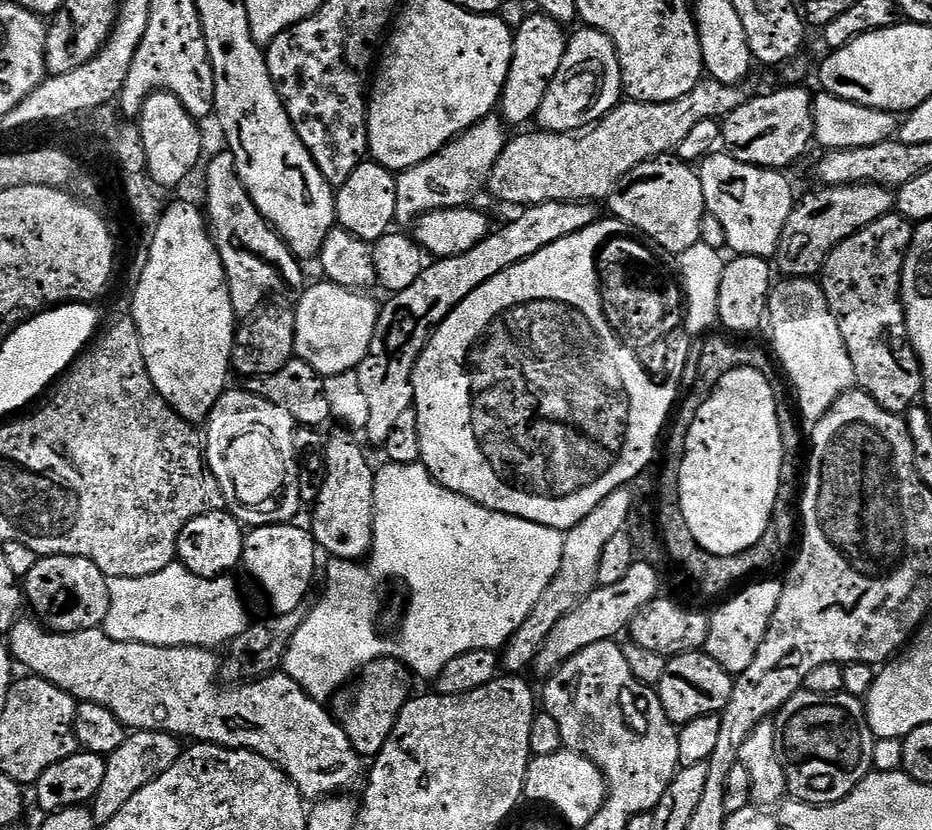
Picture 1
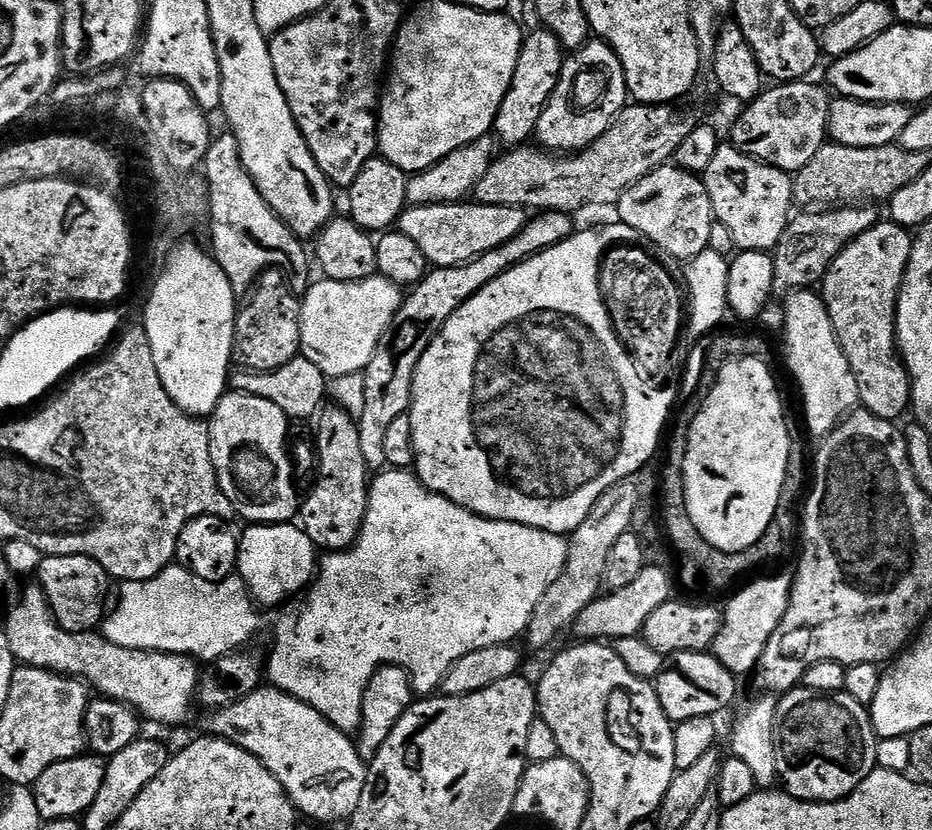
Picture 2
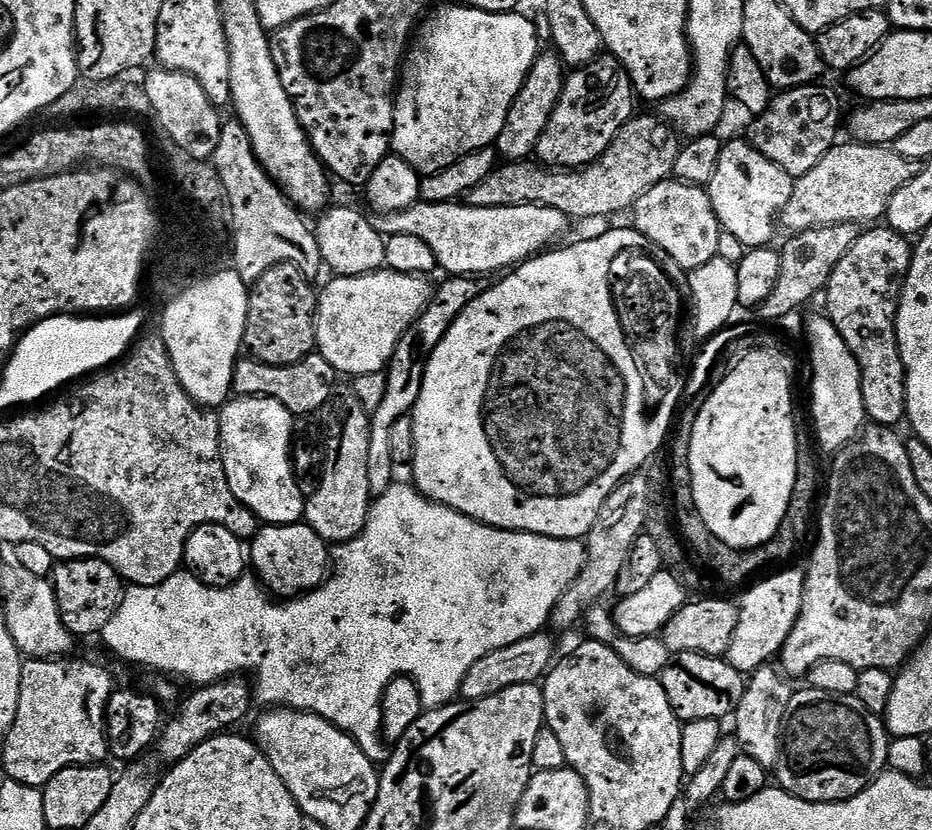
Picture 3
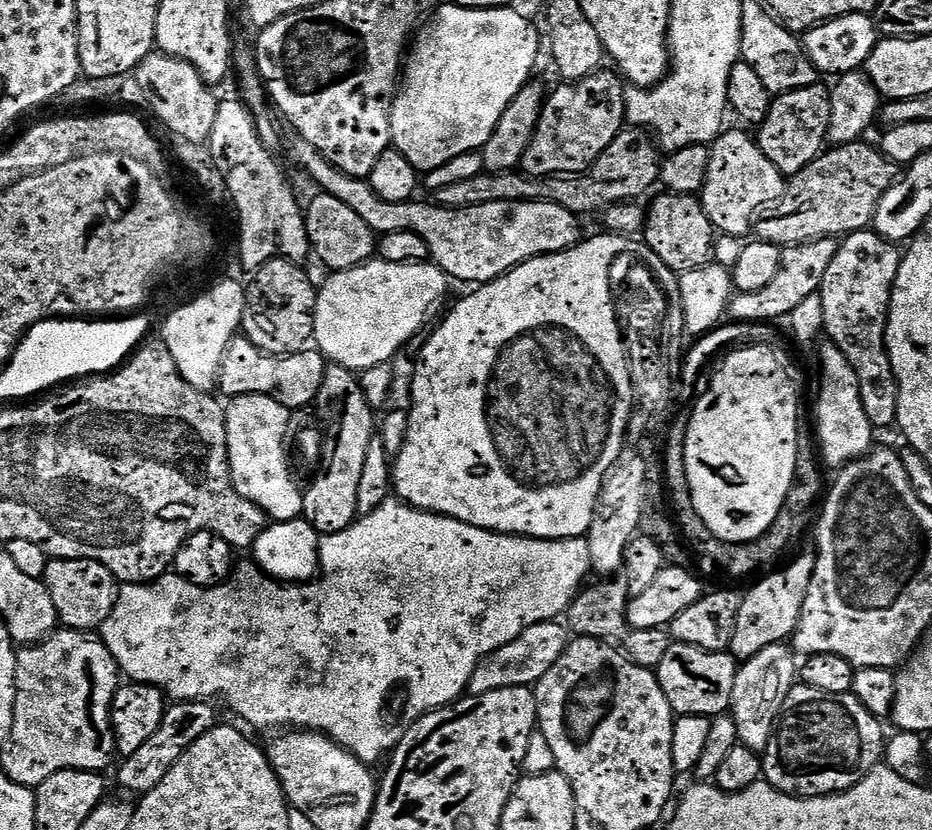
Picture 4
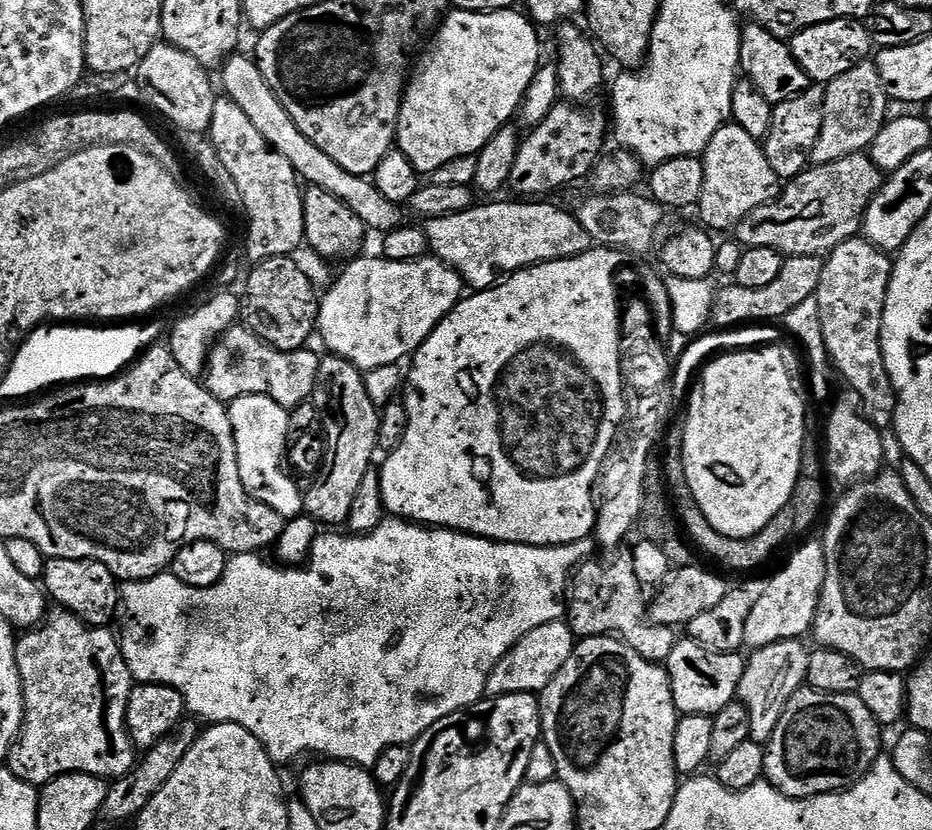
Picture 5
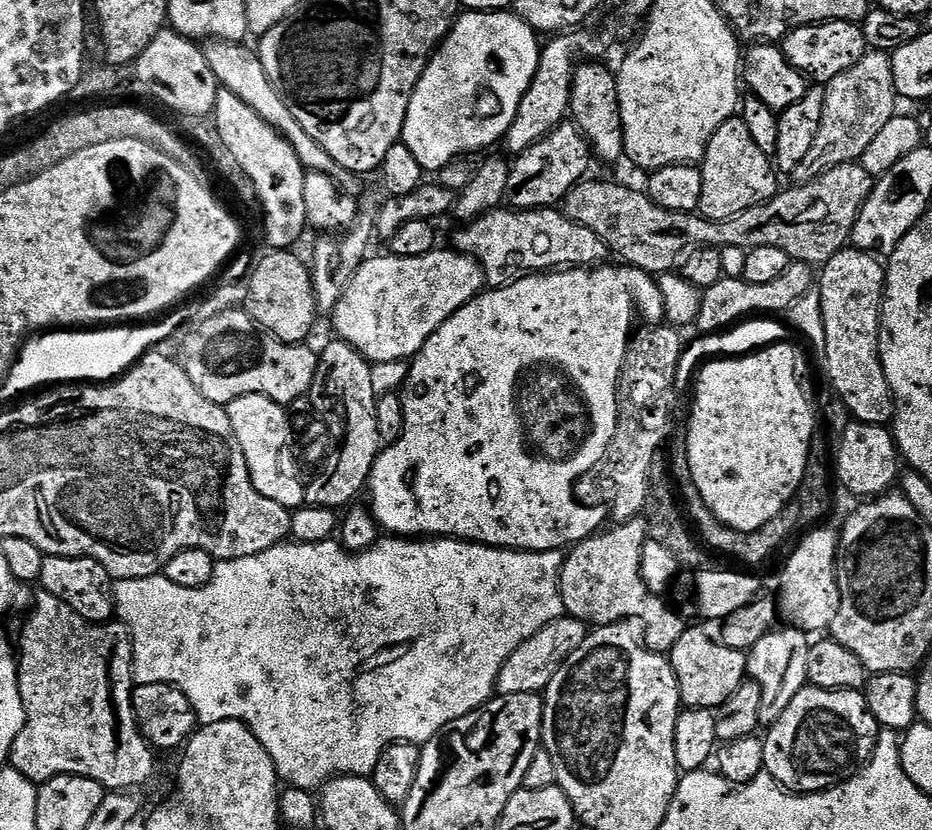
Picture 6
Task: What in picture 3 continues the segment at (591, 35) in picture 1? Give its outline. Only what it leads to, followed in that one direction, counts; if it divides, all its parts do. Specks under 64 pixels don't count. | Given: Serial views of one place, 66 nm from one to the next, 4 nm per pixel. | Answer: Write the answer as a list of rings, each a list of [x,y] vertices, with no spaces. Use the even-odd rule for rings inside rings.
[[[601,54],[596,59],[591,60],[589,64],[569,71],[564,81],[564,89],[560,91],[558,102],[546,122],[543,134],[536,143],[535,159],[541,165],[561,170],[575,170],[592,164],[600,156],[600,153],[608,147],[613,137],[620,132],[621,126],[632,119],[634,115],[634,109],[631,108],[632,100],[634,101],[632,77],[625,72],[620,61],[611,54]]]

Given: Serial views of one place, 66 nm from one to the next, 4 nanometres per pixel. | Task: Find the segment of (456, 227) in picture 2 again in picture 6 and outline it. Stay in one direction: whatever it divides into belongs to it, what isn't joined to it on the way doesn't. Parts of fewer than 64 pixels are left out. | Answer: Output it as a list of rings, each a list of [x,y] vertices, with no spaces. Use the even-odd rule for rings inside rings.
[[[213,40],[203,45],[206,62],[210,62],[210,70],[214,70],[214,78],[220,83],[221,89],[236,94],[242,102],[246,102],[246,106],[250,106],[250,110],[254,110],[254,114],[258,114],[258,118],[262,118],[262,122],[269,124],[282,136],[300,159],[300,165],[307,171],[326,174],[343,192],[359,193],[361,177],[338,166],[338,162],[334,162],[334,158],[330,158],[330,154],[326,154],[326,150],[322,150],[322,146],[318,146],[318,142],[314,142],[314,138],[310,138],[310,134],[306,134],[306,130],[298,126],[294,114],[290,114],[290,106],[286,106],[278,90],[270,86],[270,78],[266,78],[266,70],[262,70],[259,51],[252,49],[251,52],[246,45],[247,43],[235,40]],[[555,207],[487,212],[485,216],[460,226],[454,248],[472,257],[484,272],[485,281],[492,286],[503,286],[521,274],[600,266],[610,256],[607,246],[594,230],[586,230],[586,226],[574,223]]]

